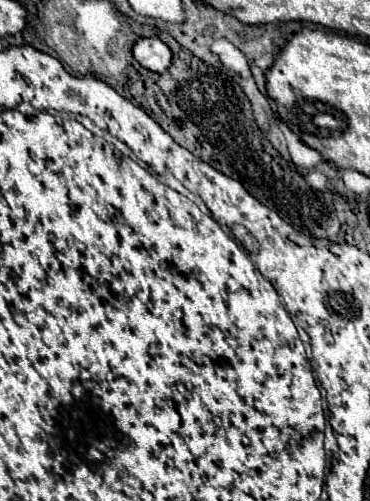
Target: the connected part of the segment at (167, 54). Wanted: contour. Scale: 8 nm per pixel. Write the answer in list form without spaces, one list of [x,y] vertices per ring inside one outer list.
[[[159,37],[139,39],[133,47],[133,55],[143,67],[147,67],[155,73],[163,73],[165,69],[169,69],[171,59],[173,59],[171,49]]]

